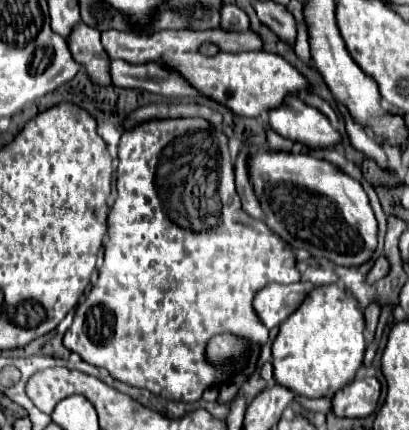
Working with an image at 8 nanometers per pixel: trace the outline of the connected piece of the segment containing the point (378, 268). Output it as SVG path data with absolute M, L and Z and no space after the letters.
M381 255L379 259L375 259L375 263L373 263L371 271L367 273L367 283L375 283L377 279L385 277L385 275L387 275L387 271L389 271L389 261Z

